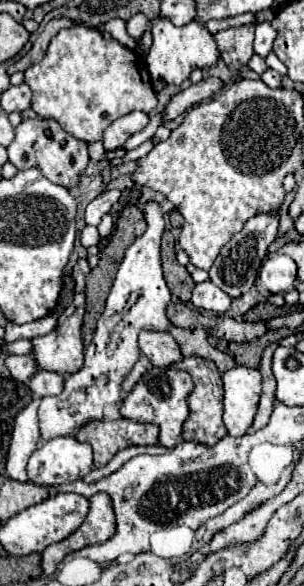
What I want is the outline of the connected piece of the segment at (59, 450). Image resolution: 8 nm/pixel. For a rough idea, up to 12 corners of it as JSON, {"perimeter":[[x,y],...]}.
{"perimeter":[[75,436],[41,442],[29,480],[55,486],[93,470],[89,444]]}

